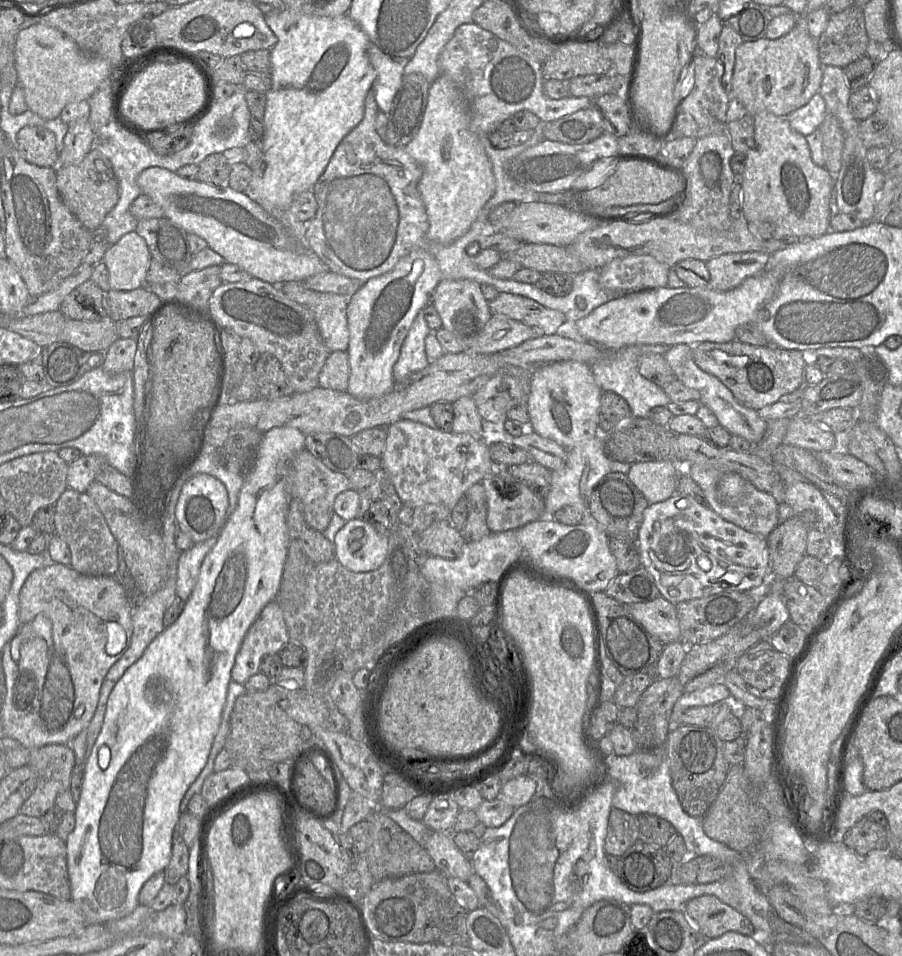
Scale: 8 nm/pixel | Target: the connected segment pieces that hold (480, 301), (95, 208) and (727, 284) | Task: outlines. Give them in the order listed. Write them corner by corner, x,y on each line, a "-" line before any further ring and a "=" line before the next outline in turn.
441,279
431,295
430,304
439,313
443,327
462,344
463,351
476,342
486,323
494,315
489,302
483,297
480,284
468,279
=
92,149
77,165
57,166
56,176
57,188
64,204
91,232
101,226
119,200
119,185
113,167
97,149
=
736,252
708,260
708,287
717,291
729,291
738,287
746,278
763,272
769,256
760,252

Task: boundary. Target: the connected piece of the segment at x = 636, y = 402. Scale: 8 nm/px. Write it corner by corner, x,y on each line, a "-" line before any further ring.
662,344
632,345
617,351
605,350
607,352
614,353
614,355
612,355
611,357
593,362
590,365
590,367
597,385
600,387
600,389
603,392
613,392
619,395
620,397
622,397
627,402
631,410
632,418
648,418
648,414
652,408
657,406
667,407
667,405
671,402
671,400
660,386
651,382
650,380
646,379
640,374
638,370
638,360
642,355
646,353
653,353
653,354
658,354
663,356
669,350
670,347
671,346
662,345

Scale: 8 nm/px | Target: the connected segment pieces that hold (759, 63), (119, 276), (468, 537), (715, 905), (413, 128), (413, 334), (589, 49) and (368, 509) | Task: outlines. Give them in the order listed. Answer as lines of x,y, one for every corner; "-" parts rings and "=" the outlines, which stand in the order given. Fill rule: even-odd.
805,14
797,16
797,23
788,34
778,39
744,41
736,49
729,97
738,98
752,116
771,113
786,117
820,89
823,72
817,39
808,31
=
136,232
125,234
104,254
110,288
131,291
144,287
152,256
145,240
=
472,485
464,494
464,499
467,505
467,519
461,535
466,542
480,540
491,533
486,522
487,506
483,485
=
702,895
689,900
683,911
707,939
734,931
751,936
751,922
733,907
713,895
=
419,73
403,76
388,113
386,144
405,147
417,135
427,106
430,84
=
421,310
403,341
399,358
393,369
396,388
406,385
412,375
427,367
425,339
432,332
=
567,43
554,47
553,53
542,64
544,80
570,80
577,76
605,74
612,72
612,62
608,57
607,45
600,43
=
383,468
374,472
372,483
359,491
359,497
358,518
372,523
379,533
387,537
398,529
398,515
404,504
-
384,510
389,510
388,517

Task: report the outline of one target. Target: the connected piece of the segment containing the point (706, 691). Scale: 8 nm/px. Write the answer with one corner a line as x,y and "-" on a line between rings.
716,683
709,687
699,689
691,693
684,693
684,695
679,700
677,700
677,702
673,707
672,714
669,721
669,733
679,726
685,726
685,725
680,725
680,715
685,710
692,707
710,706
717,702
726,702
726,701
731,701
731,693
729,689
722,683

